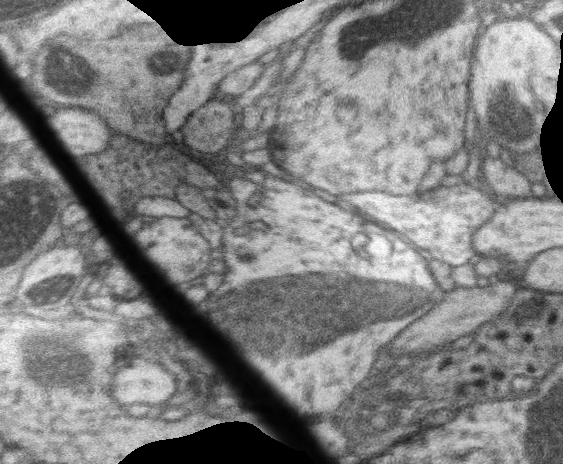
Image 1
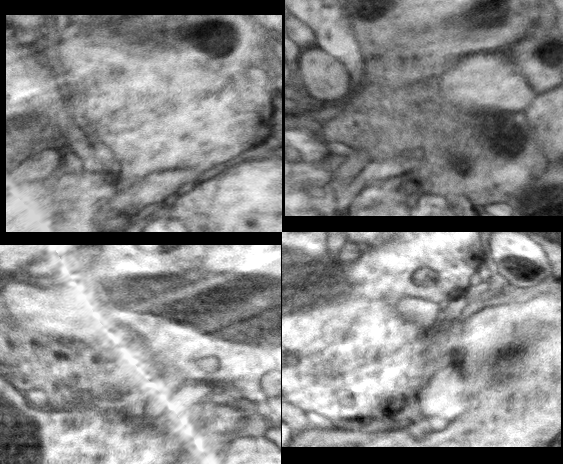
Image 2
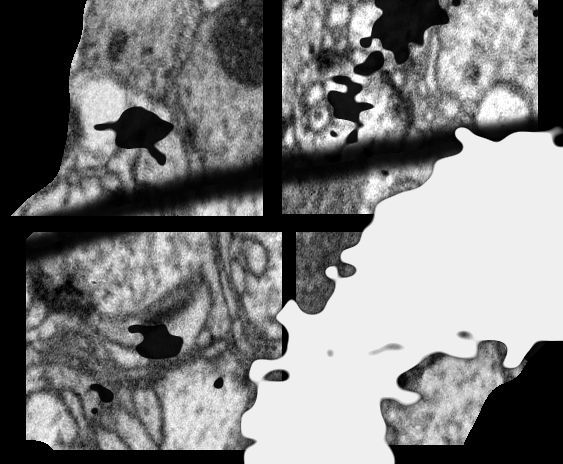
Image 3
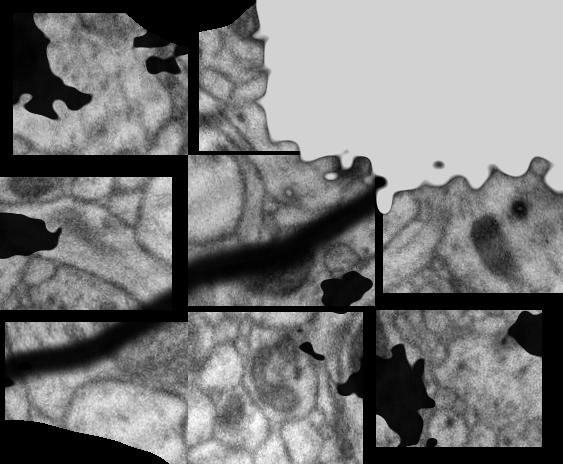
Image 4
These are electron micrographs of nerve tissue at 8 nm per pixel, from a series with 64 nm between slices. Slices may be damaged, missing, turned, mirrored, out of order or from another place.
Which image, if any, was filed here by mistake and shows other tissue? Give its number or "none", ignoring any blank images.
4

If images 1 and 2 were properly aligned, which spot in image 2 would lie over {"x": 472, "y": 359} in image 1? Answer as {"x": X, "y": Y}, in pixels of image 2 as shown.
{"x": 75, "y": 366}

